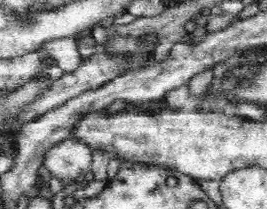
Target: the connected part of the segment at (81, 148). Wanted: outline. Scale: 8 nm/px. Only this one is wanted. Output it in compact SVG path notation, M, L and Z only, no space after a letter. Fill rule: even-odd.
M70 136L57 143L46 155L43 165L52 177L62 182L90 177L92 148L78 136Z

